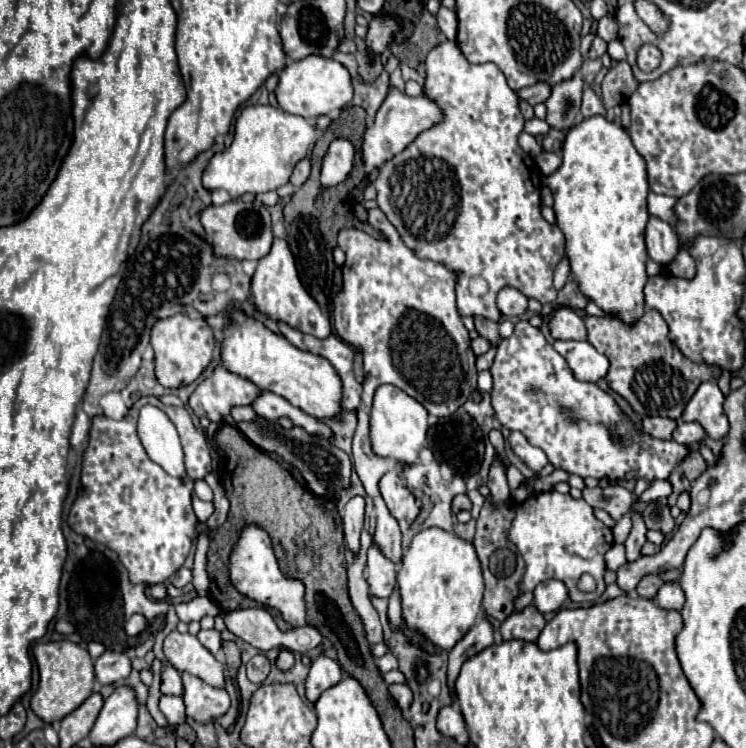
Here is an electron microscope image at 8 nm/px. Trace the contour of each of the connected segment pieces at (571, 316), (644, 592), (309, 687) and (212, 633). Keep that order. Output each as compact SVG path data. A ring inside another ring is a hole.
M555 310L551 322L551 336L561 340L587 340L587 328L583 318L575 310Z
M643 576L641 582L637 584L637 594L643 596L643 598L653 600L655 594L657 594L657 590L661 588L661 584L663 584L663 580L659 576Z
M319 656L313 660L307 682L305 682L305 696L309 702L315 702L323 690L335 686L341 680L341 666L327 658L327 656Z
M211 628L211 630L199 630L199 634L197 634L197 638L199 638L199 642L207 648L207 650L211 650L213 654L217 654L217 650L221 648L221 634L215 630L215 628Z

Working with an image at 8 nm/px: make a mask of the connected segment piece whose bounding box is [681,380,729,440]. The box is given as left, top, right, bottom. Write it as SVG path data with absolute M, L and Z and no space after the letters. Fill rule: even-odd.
M713 380L703 382L689 400L689 404L685 406L681 420L699 422L705 428L707 436L713 440L725 438L729 432L729 420L723 412L723 400L725 396L719 390L717 382Z

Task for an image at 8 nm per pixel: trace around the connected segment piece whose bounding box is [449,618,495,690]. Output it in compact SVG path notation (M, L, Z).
M481 618L481 620L475 622L475 626L453 646L453 650L449 652L449 686L451 686L451 690L453 690L455 678L457 678L459 670L461 670L461 664L463 664L469 656L473 656L473 654L485 650L487 646L491 646L493 640L495 640L495 638L493 638L493 624L491 624L487 618Z

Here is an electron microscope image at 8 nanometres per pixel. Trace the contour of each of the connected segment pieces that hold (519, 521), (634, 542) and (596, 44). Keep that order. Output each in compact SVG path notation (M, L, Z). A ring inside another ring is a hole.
M555 490L535 492L519 504L515 520L509 528L509 540L519 548L527 564L521 582L523 592L531 592L537 584L555 578L567 584L569 598L573 602L591 602L603 594L603 556L613 546L613 532L593 516L591 506L583 498L575 500L571 494L559 494ZM585 572L591 574L597 582L597 588L593 592L581 592L577 588L577 582Z
M631 512L631 520L633 520L633 528L631 528L631 534L625 542L625 548L627 548L627 560L637 560L641 556L641 546L645 544L645 534L647 534L647 528L645 528L645 522L643 522L643 516L641 512Z
M595 36L595 40L593 40L593 44L591 44L591 50L589 50L587 58L591 58L591 60L595 60L595 58L601 58L601 56L605 54L605 50L607 50L607 42L605 42L603 38Z

